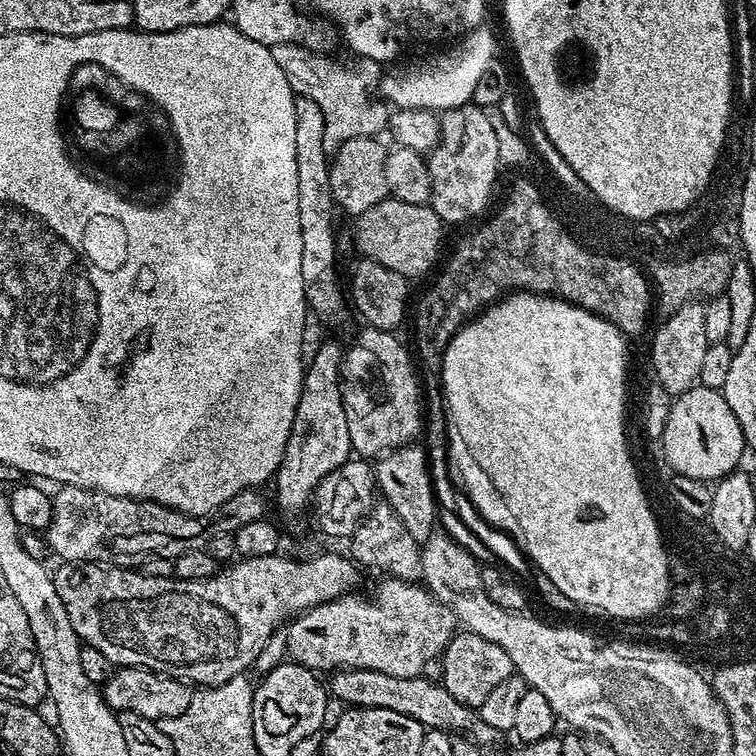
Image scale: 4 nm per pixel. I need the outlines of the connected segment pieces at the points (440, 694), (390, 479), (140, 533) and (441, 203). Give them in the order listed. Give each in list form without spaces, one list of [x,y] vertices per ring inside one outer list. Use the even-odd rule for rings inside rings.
[[[350,668],[336,670],[331,673],[330,692],[344,703],[344,706],[358,708],[381,708],[382,710],[398,710],[400,714],[410,714],[410,718],[418,718],[425,729],[442,728],[463,734],[475,744],[492,746],[501,739],[502,734],[494,726],[481,720],[477,709],[467,708],[458,698],[454,698],[444,689],[443,683],[435,679],[424,680],[423,675],[412,678],[394,678],[394,674],[382,674],[378,670],[365,668]],[[436,683],[436,684],[435,684]]]
[[[405,446],[379,457],[374,469],[379,493],[402,518],[402,526],[418,541],[428,540],[438,528],[438,505],[432,476],[428,470],[428,454],[423,447]]]
[[[65,484],[57,487],[52,496],[52,517],[46,530],[48,544],[64,559],[73,565],[103,564],[111,565],[121,556],[121,561],[152,560],[157,556],[160,560],[176,561],[188,552],[197,551],[204,540],[205,521],[198,516],[188,516],[173,508],[155,504],[149,500],[132,500],[128,496],[111,496],[105,492],[95,492],[89,488],[79,488]]]
[[[469,102],[461,108],[449,108],[439,117],[440,143],[433,152],[427,153],[426,159],[432,178],[430,207],[445,225],[464,224],[475,216],[483,217],[489,211],[488,203],[496,192],[496,179],[502,165],[498,140],[488,115],[485,109]]]

